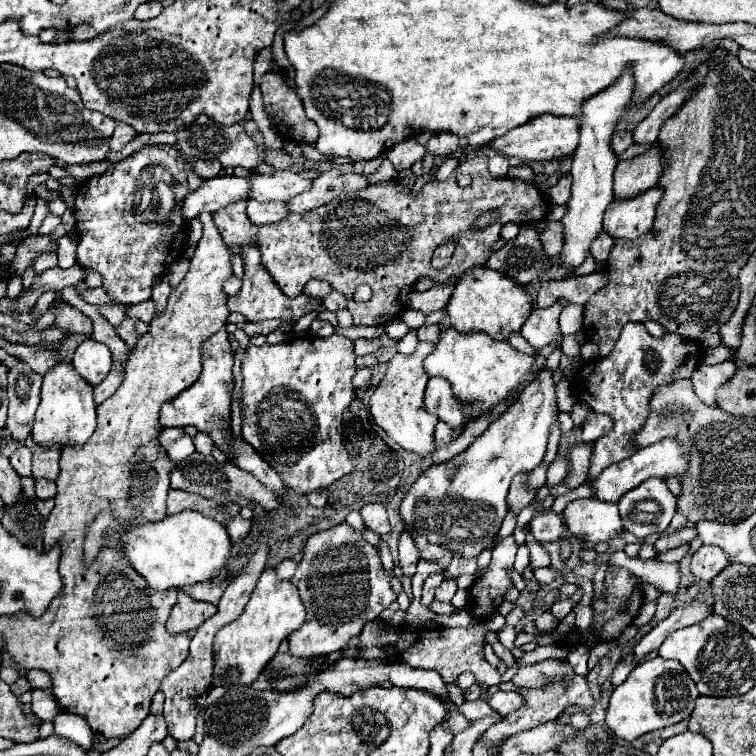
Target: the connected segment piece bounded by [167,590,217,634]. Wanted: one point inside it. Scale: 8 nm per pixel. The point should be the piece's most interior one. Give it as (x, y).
(188, 614)

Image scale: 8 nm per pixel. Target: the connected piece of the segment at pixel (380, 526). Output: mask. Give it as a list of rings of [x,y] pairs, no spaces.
[[[379,502],[377,504],[367,504],[365,508],[361,508],[361,516],[367,522],[367,526],[371,530],[375,530],[377,534],[385,536],[385,534],[393,532],[393,528],[391,528],[391,524],[387,520],[387,510],[385,510],[383,504],[379,504]]]

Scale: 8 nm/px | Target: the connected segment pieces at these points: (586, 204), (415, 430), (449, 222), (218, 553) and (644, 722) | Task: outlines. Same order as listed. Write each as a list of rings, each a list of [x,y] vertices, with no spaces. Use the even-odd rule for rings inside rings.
[[[625,70],[621,78],[607,90],[595,94],[583,104],[583,116],[581,116],[581,142],[573,154],[571,162],[571,198],[567,200],[567,212],[561,220],[563,224],[563,250],[559,254],[559,266],[565,270],[577,270],[585,256],[589,254],[591,242],[601,232],[601,220],[605,208],[613,202],[613,170],[617,164],[617,156],[613,154],[609,142],[615,130],[615,124],[619,116],[625,112],[627,104],[633,96],[633,74],[631,70]]]
[[[419,342],[417,350],[411,356],[403,356],[403,354],[393,356],[387,364],[385,378],[379,382],[379,386],[375,388],[369,400],[369,408],[371,408],[371,416],[375,424],[383,428],[387,436],[391,436],[403,450],[417,452],[423,456],[435,452],[433,432],[435,432],[435,424],[439,422],[439,418],[433,414],[427,414],[423,406],[423,394],[425,394],[425,386],[429,380],[423,368],[423,360],[433,350],[435,350],[433,342]]]
[[[475,156],[467,162],[461,162],[461,166],[455,172],[469,174],[473,178],[471,186],[461,188],[457,184],[455,174],[451,174],[445,182],[429,182],[421,188],[419,194],[411,192],[411,186],[403,186],[399,182],[383,182],[383,184],[369,184],[363,190],[351,192],[343,196],[341,200],[333,200],[317,210],[309,210],[303,214],[291,214],[287,216],[281,224],[269,224],[269,226],[255,226],[249,222],[245,208],[247,202],[241,200],[237,204],[229,204],[229,208],[221,208],[221,212],[213,214],[213,220],[223,236],[223,242],[227,246],[257,246],[261,252],[261,264],[265,270],[273,276],[275,284],[283,290],[285,296],[295,298],[301,294],[303,286],[313,280],[325,280],[333,286],[333,290],[341,292],[347,298],[347,310],[353,316],[355,326],[383,326],[389,324],[391,320],[399,318],[407,310],[407,300],[409,292],[413,290],[415,282],[429,276],[435,284],[447,284],[451,278],[459,280],[467,270],[485,266],[489,256],[493,254],[493,244],[499,240],[499,232],[503,224],[515,222],[519,226],[525,224],[537,224],[543,220],[551,208],[549,200],[545,200],[543,194],[539,194],[535,184],[523,182],[523,180],[511,180],[511,178],[493,178],[487,170],[487,156]],[[497,210],[497,218],[483,230],[475,226],[477,218],[483,212],[493,212]],[[455,240],[455,254],[451,264],[445,270],[435,270],[431,266],[431,256],[437,246]],[[367,284],[373,290],[373,296],[369,302],[355,302],[353,292],[357,286]]]
[[[193,510],[167,516],[161,522],[139,524],[131,530],[121,530],[119,522],[109,512],[103,512],[87,530],[87,564],[91,564],[105,546],[121,550],[131,566],[147,580],[149,588],[157,592],[213,580],[221,570],[225,570],[231,556],[231,538],[225,526]]]
[[[657,656],[653,660],[639,664],[629,674],[629,678],[613,690],[605,722],[617,738],[631,742],[647,732],[687,720],[695,708],[697,696],[699,696],[697,686],[689,678],[685,668],[677,660],[665,660]]]

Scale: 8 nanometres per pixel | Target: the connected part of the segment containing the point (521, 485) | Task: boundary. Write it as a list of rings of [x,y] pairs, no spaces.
[[[527,472],[517,474],[517,476],[513,478],[511,488],[509,488],[509,494],[507,494],[507,508],[509,508],[509,512],[519,514],[535,496],[537,496],[537,490],[531,490],[531,488],[529,488]]]

